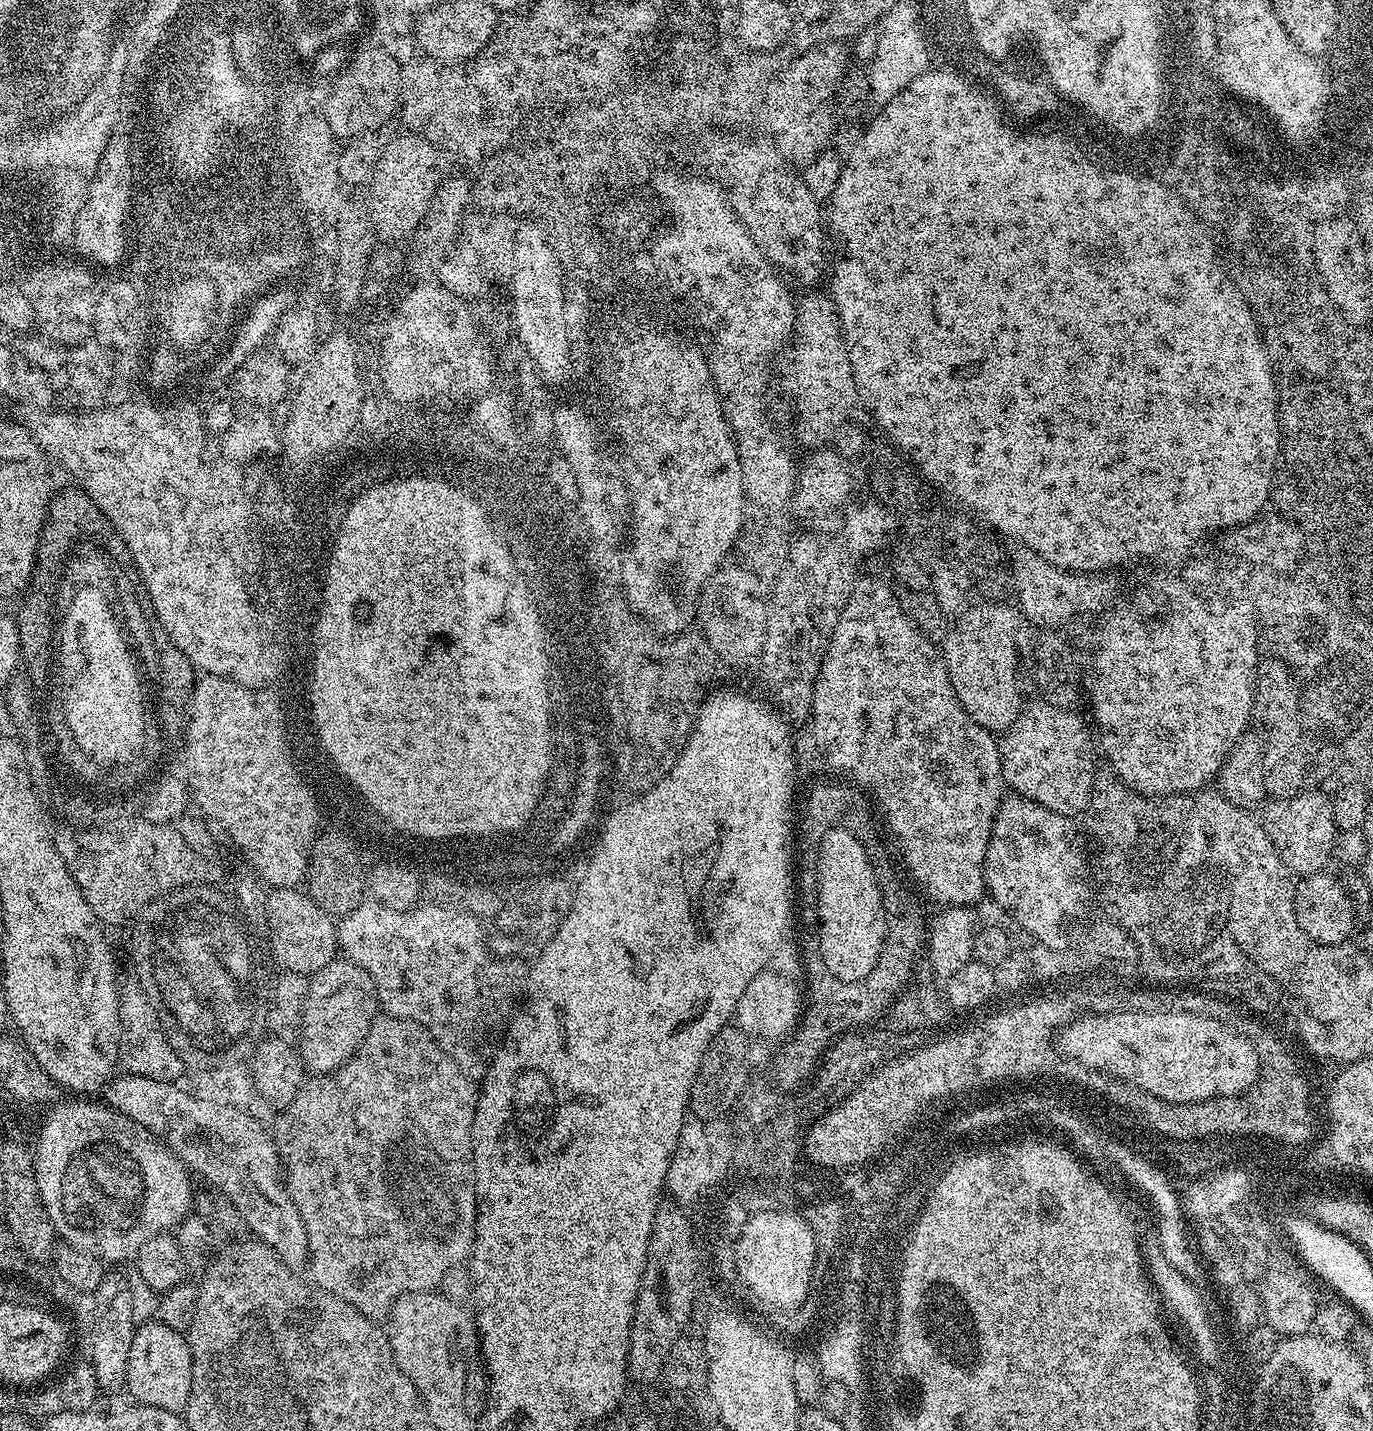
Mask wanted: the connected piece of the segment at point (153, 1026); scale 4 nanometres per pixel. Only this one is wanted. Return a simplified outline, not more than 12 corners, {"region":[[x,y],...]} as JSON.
{"region":[[140,981],[120,994],[119,1063],[130,1076],[186,1072]]}

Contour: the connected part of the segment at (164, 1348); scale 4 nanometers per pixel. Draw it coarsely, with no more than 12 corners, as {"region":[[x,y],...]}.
{"region":[[141,1323],[127,1388],[136,1404],[183,1413],[187,1335]]}

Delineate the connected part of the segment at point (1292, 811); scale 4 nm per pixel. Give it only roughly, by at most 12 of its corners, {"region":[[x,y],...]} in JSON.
{"region":[[1329,793],[1273,799],[1262,823],[1289,872],[1324,872],[1337,829]]}

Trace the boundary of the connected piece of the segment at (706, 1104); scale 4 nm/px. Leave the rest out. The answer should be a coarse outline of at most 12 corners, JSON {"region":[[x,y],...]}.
{"region":[[729,1026],[698,1066],[690,1112],[719,1121],[750,1083],[750,1038]]}

